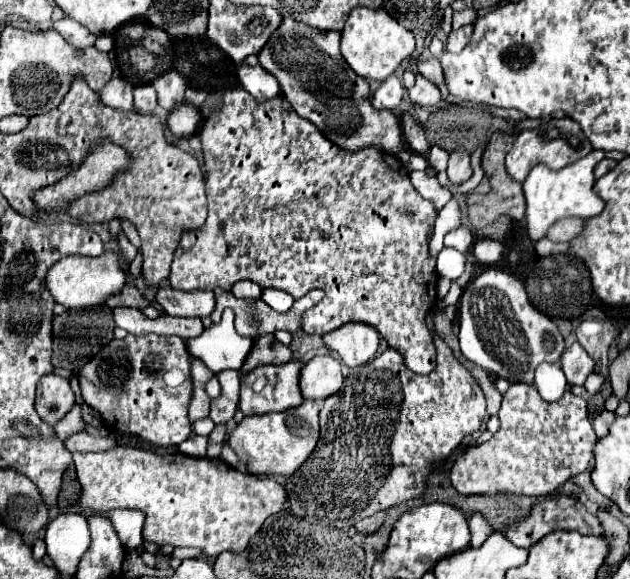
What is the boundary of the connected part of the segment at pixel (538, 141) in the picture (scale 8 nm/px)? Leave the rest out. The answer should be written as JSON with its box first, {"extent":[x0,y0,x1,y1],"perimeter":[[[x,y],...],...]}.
{"extent":[505,117,593,181],"perimeter":[[[561,117],[561,119],[551,119],[547,123],[541,123],[541,127],[537,127],[537,129],[521,131],[517,135],[511,151],[507,153],[505,165],[507,165],[507,173],[515,181],[525,181],[529,171],[539,163],[545,163],[549,169],[561,169],[561,167],[585,157],[591,151],[593,151],[593,147],[589,145],[589,141],[583,135],[577,121],[573,121],[569,117]]]}

